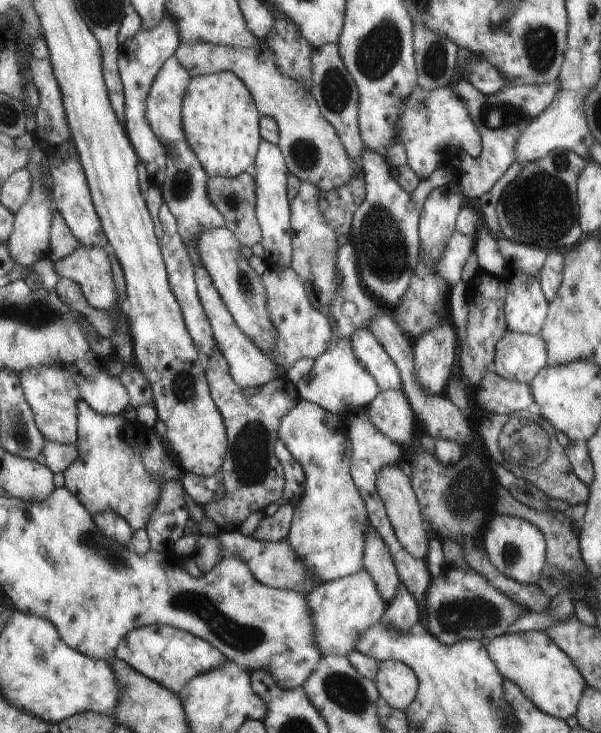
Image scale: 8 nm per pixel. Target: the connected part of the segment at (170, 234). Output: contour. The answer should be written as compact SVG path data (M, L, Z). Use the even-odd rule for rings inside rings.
M163 204L159 208L159 220L163 224L163 240L161 240L161 250L163 250L163 258L165 258L165 264L167 264L167 270L169 270L169 280L171 280L171 290L175 292L175 298L181 302L181 308L183 308L183 318L185 318L185 324L193 336L193 340L201 346L201 352L205 352L207 356L211 356L213 352L219 352L217 346L215 346L215 338L213 338L213 332L211 332L211 326L209 326L209 320L205 316L205 310L201 306L201 300L199 300L199 292L197 292L197 284L195 284L195 266L189 258L189 252L187 252L187 246L183 244L179 232L177 232L177 218L171 214L171 210Z

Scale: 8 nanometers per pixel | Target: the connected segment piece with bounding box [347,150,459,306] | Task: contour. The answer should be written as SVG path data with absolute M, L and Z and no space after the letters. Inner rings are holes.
M365 150L363 152L363 168L365 168L365 182L367 182L367 194L365 194L365 200L363 204L355 210L353 214L353 226L351 226L351 232L349 232L349 242L353 244L355 248L355 254L357 254L357 272L359 272L359 278L361 278L361 284L363 288L367 290L369 296L373 296L375 302L379 302L381 306L393 306L395 302L399 302L399 298L403 296L403 292L407 290L409 282L411 282L411 272L417 264L417 234L419 234L419 224L417 220L421 218L421 206L425 204L425 200L429 198L429 194L443 186L443 184L459 184L459 176L457 176L457 170L455 166L437 166L437 170L427 178L427 180L419 180L419 186L415 188L415 192L409 196L401 190L401 186L393 180L391 172L389 172L389 166L385 162L385 158L377 152L369 152Z

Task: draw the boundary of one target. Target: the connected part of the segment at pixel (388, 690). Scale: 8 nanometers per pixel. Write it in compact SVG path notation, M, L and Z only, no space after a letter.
M395 660L379 662L379 670L373 682L385 700L385 706L401 712L405 712L407 706L415 700L419 688L419 678L415 672L403 662Z

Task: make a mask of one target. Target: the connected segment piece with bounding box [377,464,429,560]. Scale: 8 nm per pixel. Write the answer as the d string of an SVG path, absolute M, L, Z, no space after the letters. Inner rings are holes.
M397 464L395 466L389 466L385 470L379 472L377 476L377 492L379 492L379 498L383 500L385 508L387 508L387 516L393 524L393 530L395 530L395 536L397 540L401 542L401 546L417 560L425 560L427 558L427 552L429 552L429 540L427 540L427 528L425 528L425 516L423 516L423 510L421 510L421 504L419 504L419 498L413 490L413 482L411 478L407 478L399 468Z

